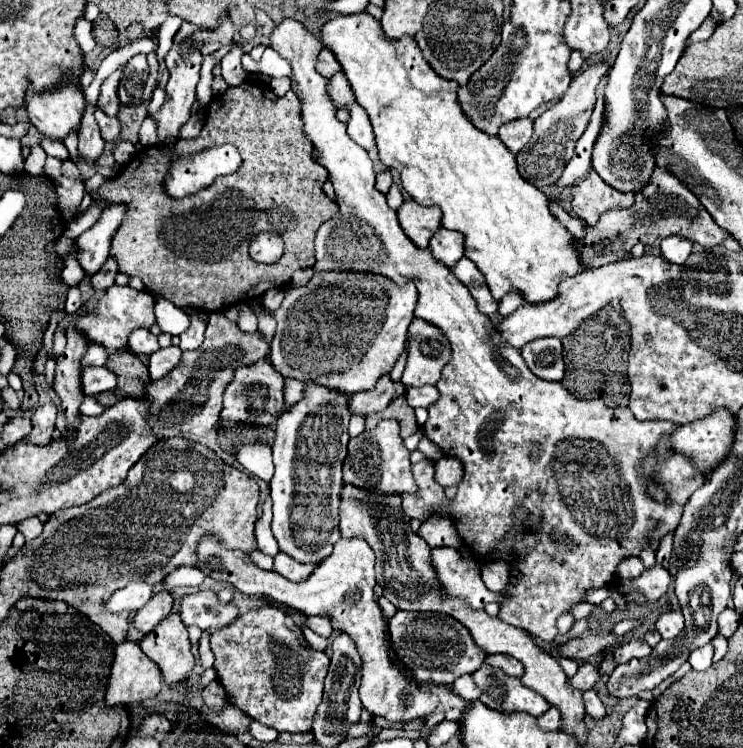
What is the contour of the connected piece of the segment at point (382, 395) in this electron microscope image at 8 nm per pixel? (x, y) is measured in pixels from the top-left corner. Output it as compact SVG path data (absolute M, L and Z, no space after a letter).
M383 374L373 390L357 392L351 396L351 412L365 416L379 412L395 398L395 392L397 392L397 382L393 382L389 374Z

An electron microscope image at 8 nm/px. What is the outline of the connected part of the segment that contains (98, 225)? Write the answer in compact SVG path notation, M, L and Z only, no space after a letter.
M127 204L107 206L101 212L99 220L77 238L81 250L79 264L85 268L89 276L95 274L95 270L99 270L99 266L103 266L103 262L109 258L113 236L117 234L125 214L127 214Z

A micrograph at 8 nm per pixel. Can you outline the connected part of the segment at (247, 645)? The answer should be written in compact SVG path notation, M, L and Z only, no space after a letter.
M261 606L241 614L227 630L217 630L211 634L211 650L215 654L213 668L217 672L217 680L235 708L245 712L249 718L275 728L277 732L311 732L323 696L323 680L327 676L329 658L325 652L315 652L307 644L303 632L283 610Z

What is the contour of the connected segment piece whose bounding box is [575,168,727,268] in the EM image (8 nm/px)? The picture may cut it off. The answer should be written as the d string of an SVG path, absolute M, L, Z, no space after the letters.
M655 168L647 186L635 194L635 202L629 208L611 208L601 214L595 226L585 224L585 236L577 238L575 250L585 268L599 268L609 262L619 262L623 256L641 242L651 248L657 240L669 236L681 236L691 242L703 246L703 250L713 250L715 246L723 246L727 240L727 232L713 220L713 216L705 210L699 198L687 190L685 184L675 180L665 168Z

